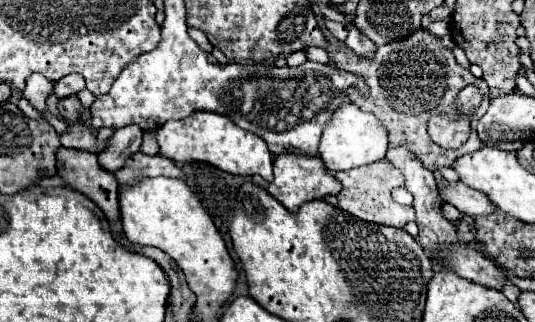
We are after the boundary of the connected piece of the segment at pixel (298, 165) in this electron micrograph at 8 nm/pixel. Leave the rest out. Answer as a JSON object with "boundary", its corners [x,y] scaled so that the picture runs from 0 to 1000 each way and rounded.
{"boundary":[[[529,475],[514,494],[510,506],[510,543],[514,556],[503,568],[495,556],[488,556],[484,543],[469,550],[473,568],[480,568],[484,581],[492,581],[495,593],[503,593],[529,643],[536,643],[544,661],[555,661],[559,637],[570,624],[585,624],[585,618],[604,618],[607,606],[630,606],[637,593],[637,568],[607,525],[607,506],[600,500],[596,481],[551,481],[551,475]]]}

